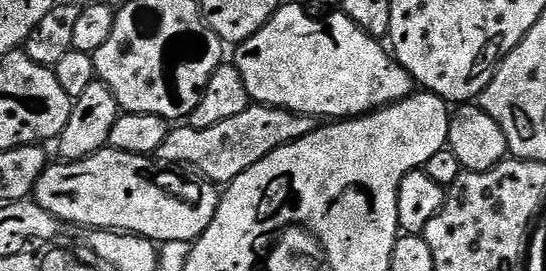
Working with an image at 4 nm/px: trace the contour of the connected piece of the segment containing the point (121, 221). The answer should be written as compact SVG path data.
M112 147L101 149L85 161L65 161L61 165L50 164L39 175L35 200L43 211L57 218L58 222L82 225L85 231L111 229L119 233L134 233L154 243L166 241L194 242L207 231L211 219L217 214L219 189L214 182L200 175L190 175L177 167L166 167L152 156L140 157L124 153Z

